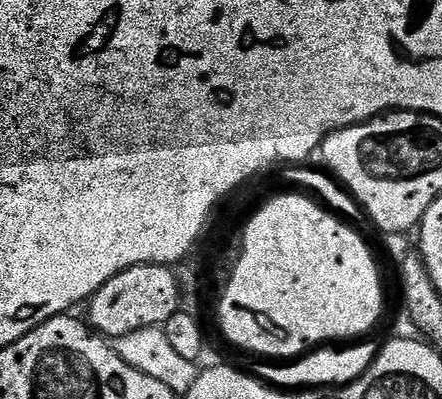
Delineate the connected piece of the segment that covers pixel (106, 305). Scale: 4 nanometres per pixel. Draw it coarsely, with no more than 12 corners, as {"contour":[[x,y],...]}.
{"contour":[[142,263],[86,304],[117,340],[167,324],[181,307],[167,265]]}

